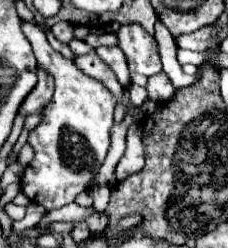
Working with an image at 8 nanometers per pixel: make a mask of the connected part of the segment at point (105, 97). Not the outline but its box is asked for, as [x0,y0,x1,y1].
[21,21,115,211]

